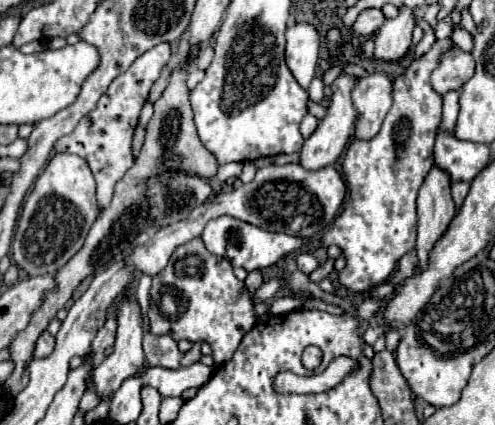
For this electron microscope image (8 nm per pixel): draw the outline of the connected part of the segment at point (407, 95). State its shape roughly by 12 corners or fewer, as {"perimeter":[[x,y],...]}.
{"perimeter":[[443,38],[391,80],[379,134],[353,140],[351,202],[323,236],[369,292],[415,248],[443,102]]}

